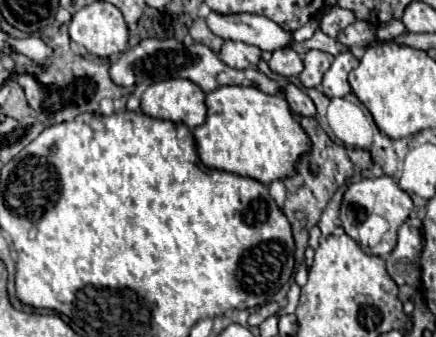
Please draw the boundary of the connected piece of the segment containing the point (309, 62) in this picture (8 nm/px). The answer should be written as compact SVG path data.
M308 51L304 55L304 71L300 73L300 83L310 89L310 87L320 87L324 73L330 69L330 59L322 51Z

